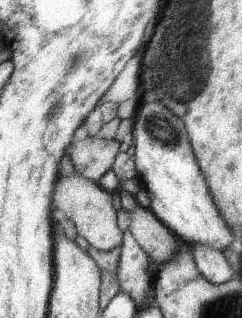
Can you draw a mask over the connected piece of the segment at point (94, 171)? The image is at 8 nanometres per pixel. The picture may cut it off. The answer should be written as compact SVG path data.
M82 135L73 140L69 156L75 166L75 174L98 183L110 170L119 153L116 140L103 140L98 136Z

